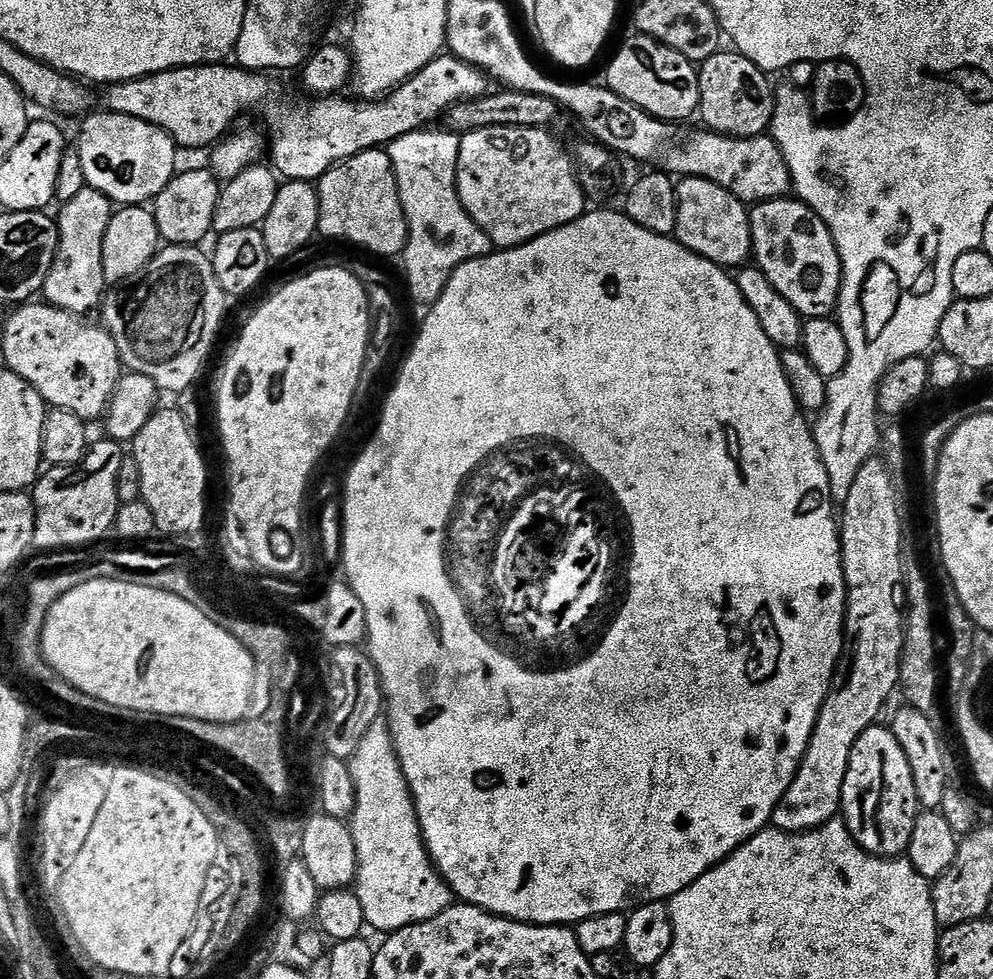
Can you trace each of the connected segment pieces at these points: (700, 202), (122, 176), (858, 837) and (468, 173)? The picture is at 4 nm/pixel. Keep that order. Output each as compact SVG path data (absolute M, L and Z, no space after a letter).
M685 176L676 184L678 222L675 239L694 254L714 262L725 270L739 270L752 256L750 208L731 192L706 178Z
M107 110L93 111L84 122L78 141L84 183L107 196L113 205L147 205L177 175L174 158L178 145L158 126Z
M891 727L868 728L850 754L846 782L842 786L840 811L844 824L854 842L872 856L900 858L907 853L910 834L918 815L918 801L914 790L914 774L906 762L906 750L898 746Z
M490 126L482 130L465 132L460 136L460 153L458 154L458 166L456 167L456 189L460 195L462 206L470 214L470 218L483 232L492 240L497 249L516 248L520 244L530 242L542 234L546 234L555 228L566 226L574 222L586 211L586 197L584 191L580 189L580 179L576 177L576 169L573 161L566 153L560 149L560 144L551 136L551 131L543 128L523 128L522 126Z

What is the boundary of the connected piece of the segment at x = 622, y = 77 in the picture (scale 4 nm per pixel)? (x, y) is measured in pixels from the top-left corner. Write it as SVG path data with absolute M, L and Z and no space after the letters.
M632 34L608 64L607 87L626 102L646 110L665 122L688 120L697 115L700 107L700 74L697 65L691 64L678 50L662 46L649 36Z

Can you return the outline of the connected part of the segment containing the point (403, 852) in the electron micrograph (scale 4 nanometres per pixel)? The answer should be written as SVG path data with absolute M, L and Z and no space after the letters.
M383 719L374 721L370 730L366 730L362 742L350 758L350 767L356 791L356 805L350 817L357 858L354 891L358 902L362 902L365 925L376 932L391 934L411 924L438 918L442 910L454 903L452 889L436 871L436 866L428 855L428 847L424 845L424 836L420 832L420 819L416 817L416 805L412 802L412 792L400 769L396 747L392 745L392 734Z

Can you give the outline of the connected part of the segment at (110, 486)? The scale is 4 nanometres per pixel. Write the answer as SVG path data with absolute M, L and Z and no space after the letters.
M101 438L100 441L93 443L91 447L89 447L88 452L82 458L82 462L78 462L74 466L70 466L69 468L53 468L49 467L47 471L43 473L37 479L34 485L34 503L36 506L36 529L34 530L34 534L32 535L32 543L38 549L40 548L72 548L75 544L92 544L95 540L100 540L103 538L107 532L111 533L113 531L115 522L116 522L116 511L119 510L121 502L118 498L118 470L122 470L122 462L124 461L124 457L126 455L125 449L122 450L120 448L121 445L117 443L115 440L109 440L107 438Z

